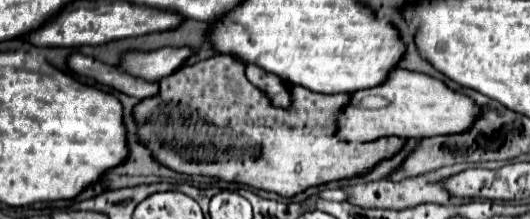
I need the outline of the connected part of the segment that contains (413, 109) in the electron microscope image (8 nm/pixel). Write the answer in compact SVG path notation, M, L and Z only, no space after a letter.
M394 69L386 83L354 93L354 99L366 95L382 95L390 101L384 109L358 109L346 107L338 117L336 137L342 141L376 141L380 137L436 137L436 135L458 135L470 131L476 119L482 115L478 103L464 93L452 91L444 81L434 79L426 73L408 69Z

